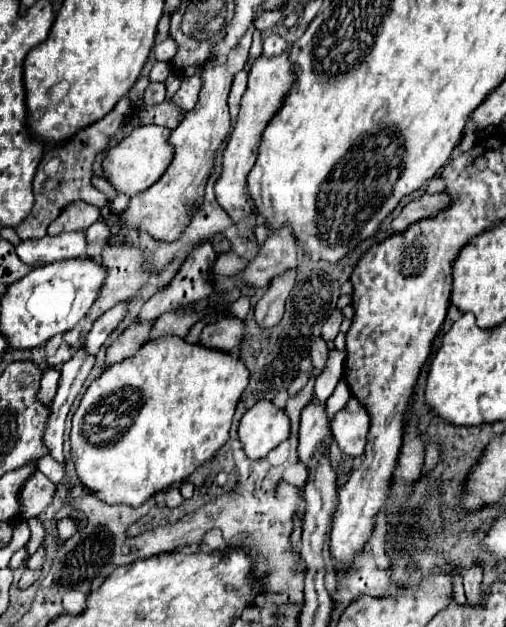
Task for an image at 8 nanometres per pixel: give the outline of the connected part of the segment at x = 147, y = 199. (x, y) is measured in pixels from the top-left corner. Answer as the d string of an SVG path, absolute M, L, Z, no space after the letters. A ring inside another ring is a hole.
M251 26L241 40L237 42L237 46L229 52L229 56L225 58L225 62L217 64L217 60L209 60L205 62L205 66L201 68L201 94L199 94L199 102L193 108L193 112L189 112L183 122L171 132L169 142L175 146L175 158L169 164L167 172L145 192L137 194L131 198L127 210L125 210L125 222L127 226L135 226L139 230L145 230L149 236L157 238L157 240L177 240L181 230L187 226L189 222L189 214L191 210L195 210L205 194L205 184L209 178L209 172L213 168L213 156L215 150L221 146L221 142L229 136L231 132L231 118L229 118L229 108L227 108L227 96L229 96L229 88L233 82L233 76L245 68L247 56L249 56L249 48L251 48L251 38L253 38L255 26Z

